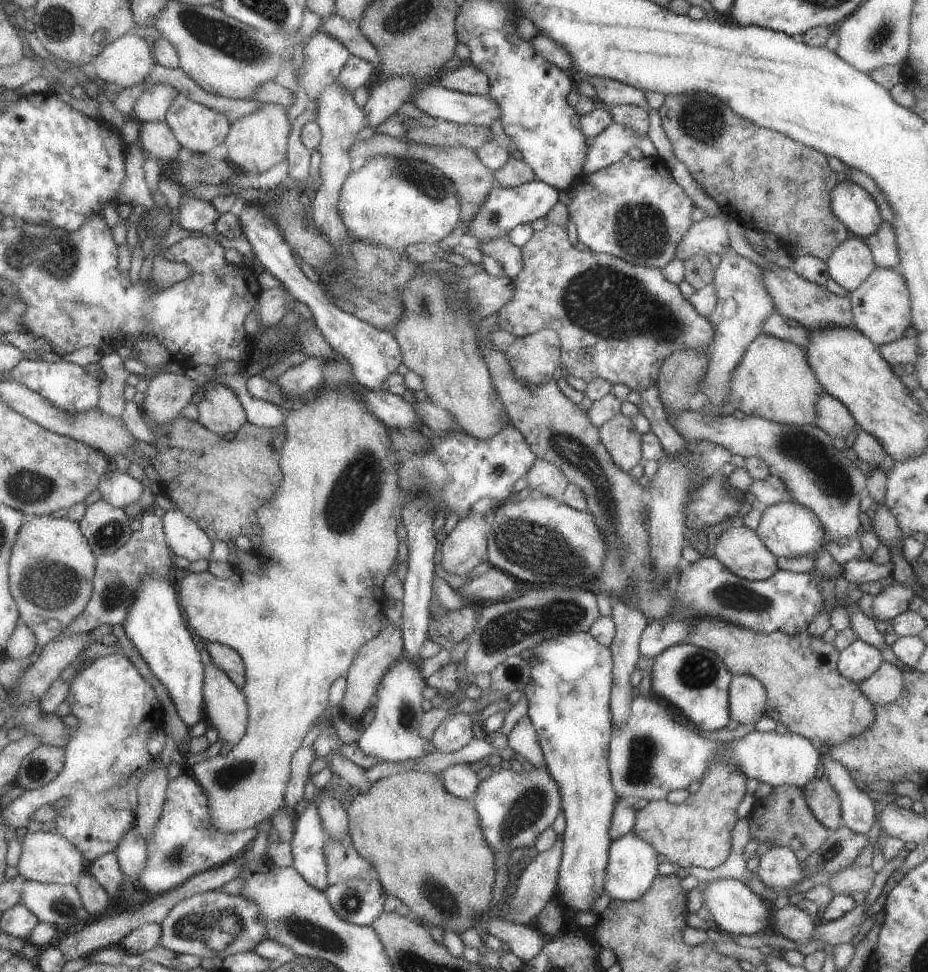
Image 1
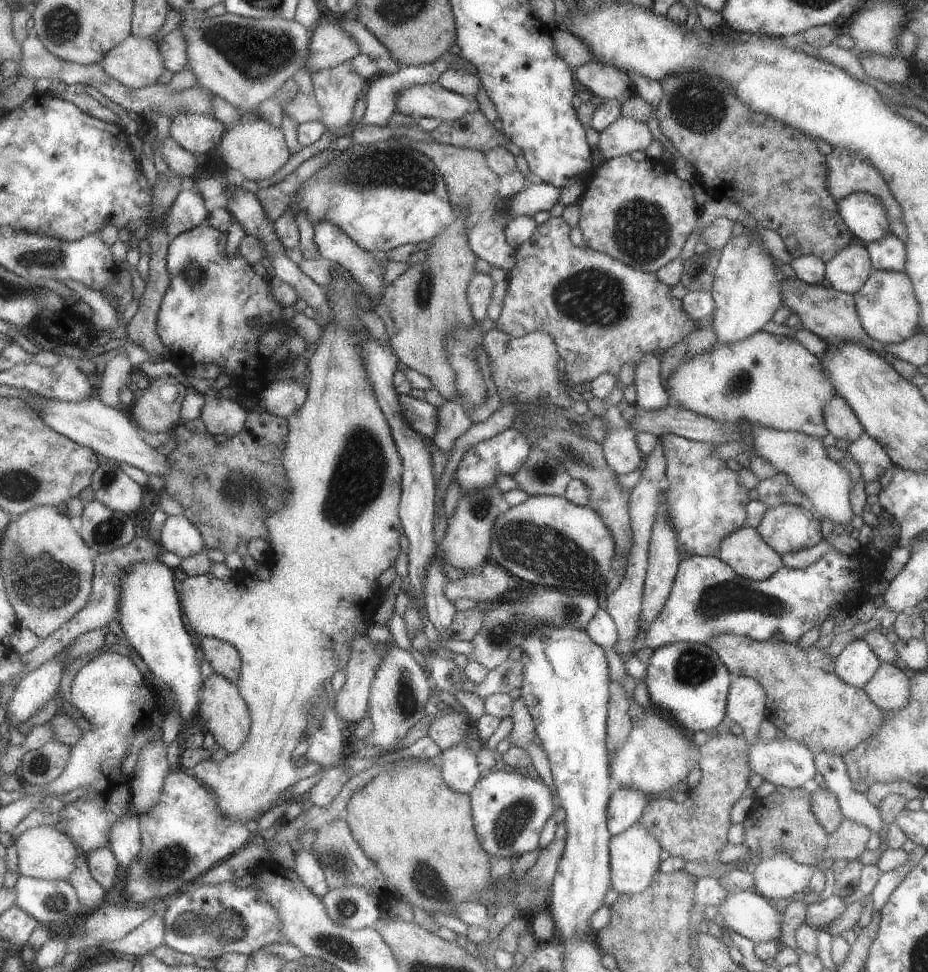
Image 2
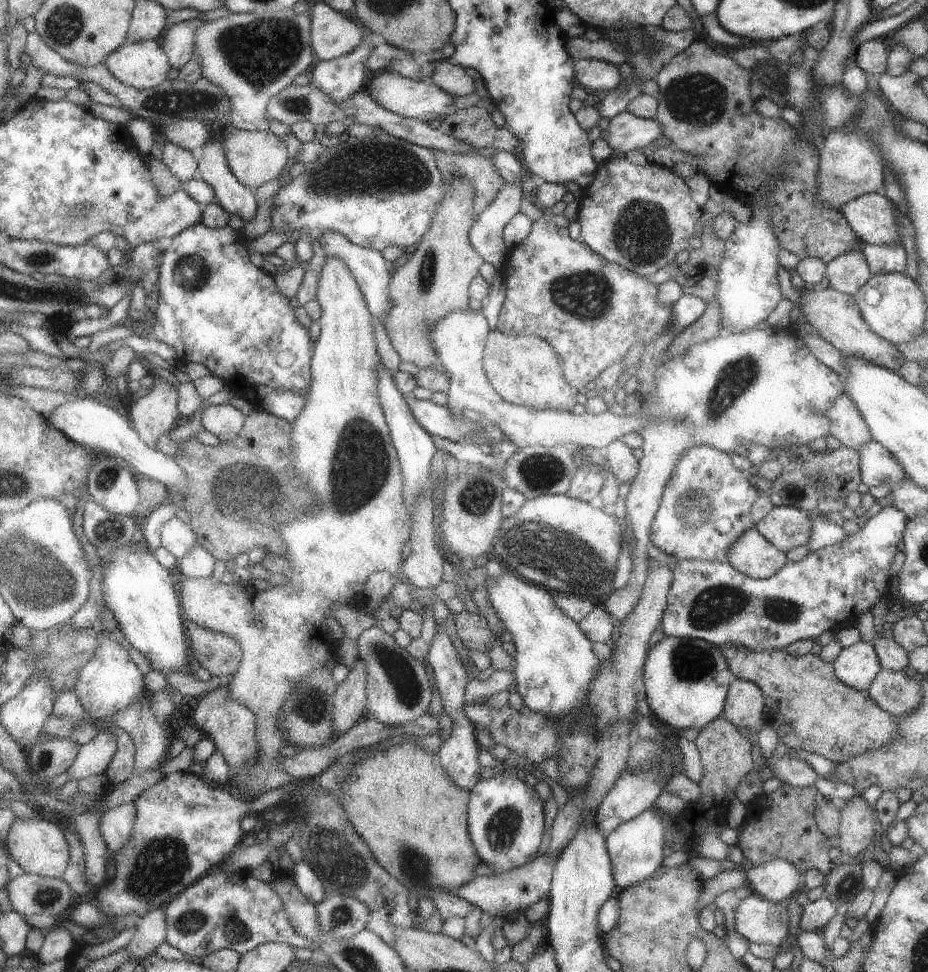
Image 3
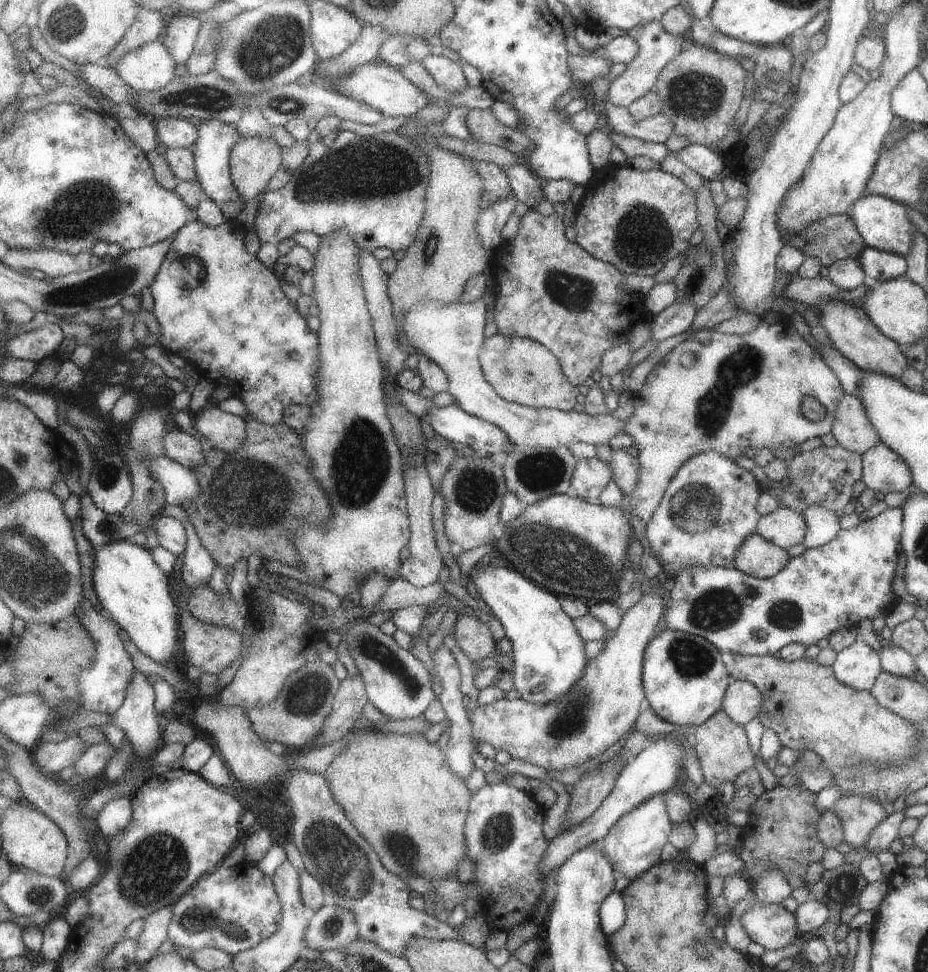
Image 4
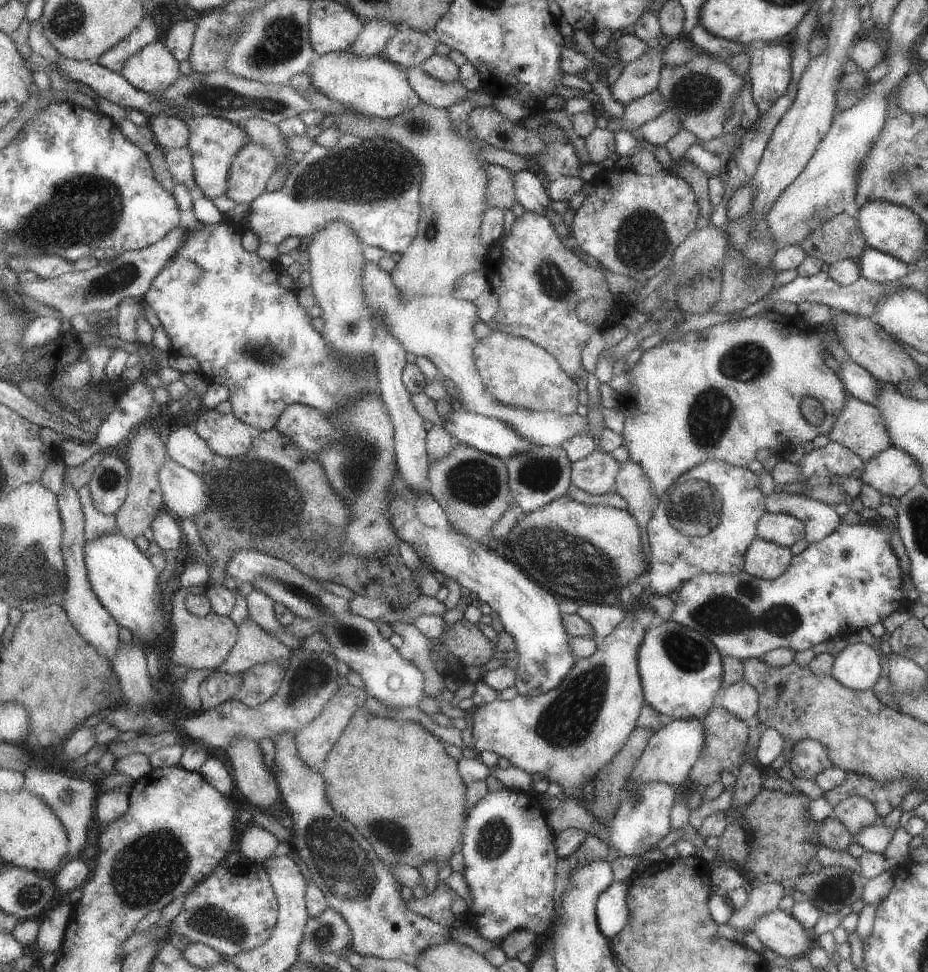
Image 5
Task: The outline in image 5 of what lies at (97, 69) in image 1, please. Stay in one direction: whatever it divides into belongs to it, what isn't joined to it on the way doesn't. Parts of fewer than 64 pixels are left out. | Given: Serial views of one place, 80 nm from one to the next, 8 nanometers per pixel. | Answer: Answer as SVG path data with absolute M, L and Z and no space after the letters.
M153 42L135 56L131 56L121 74L138 90L160 94L182 78L179 60L161 42Z

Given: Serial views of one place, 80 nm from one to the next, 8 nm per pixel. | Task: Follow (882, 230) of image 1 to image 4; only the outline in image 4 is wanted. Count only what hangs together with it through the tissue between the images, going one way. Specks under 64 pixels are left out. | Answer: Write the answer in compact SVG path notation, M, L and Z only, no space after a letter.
M864 247L857 256L863 275L871 283L898 278L905 273L906 261L904 256Z

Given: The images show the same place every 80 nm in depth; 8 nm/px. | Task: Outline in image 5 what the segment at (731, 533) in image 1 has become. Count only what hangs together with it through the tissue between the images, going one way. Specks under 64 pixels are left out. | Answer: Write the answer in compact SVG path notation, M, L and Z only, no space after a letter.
M755 536L743 552L741 570L754 578L773 579L787 570L792 559L793 555L786 547Z

